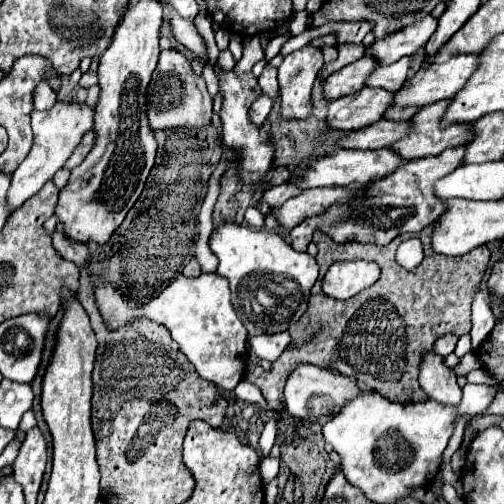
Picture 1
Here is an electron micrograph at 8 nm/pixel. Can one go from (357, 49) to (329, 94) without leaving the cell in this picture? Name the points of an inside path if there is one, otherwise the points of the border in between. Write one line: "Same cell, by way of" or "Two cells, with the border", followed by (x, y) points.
Two cells, with the border (323, 80), (365, 55)

